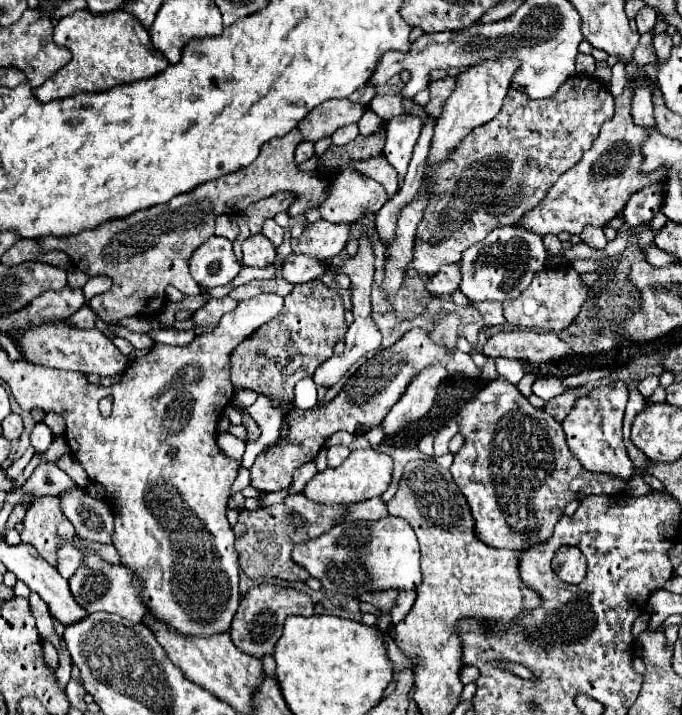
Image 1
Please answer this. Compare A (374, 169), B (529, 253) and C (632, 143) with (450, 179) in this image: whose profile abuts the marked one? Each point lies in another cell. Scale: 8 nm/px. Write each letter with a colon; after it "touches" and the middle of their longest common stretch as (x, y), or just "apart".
A: apart
B: touches (484, 238)
C: touches (575, 163)

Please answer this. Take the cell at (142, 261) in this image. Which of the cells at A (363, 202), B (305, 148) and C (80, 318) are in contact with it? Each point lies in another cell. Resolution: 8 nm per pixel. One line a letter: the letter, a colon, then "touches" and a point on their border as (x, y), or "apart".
A: touches (327, 197)
B: touches (295, 151)
C: touches (93, 310)

